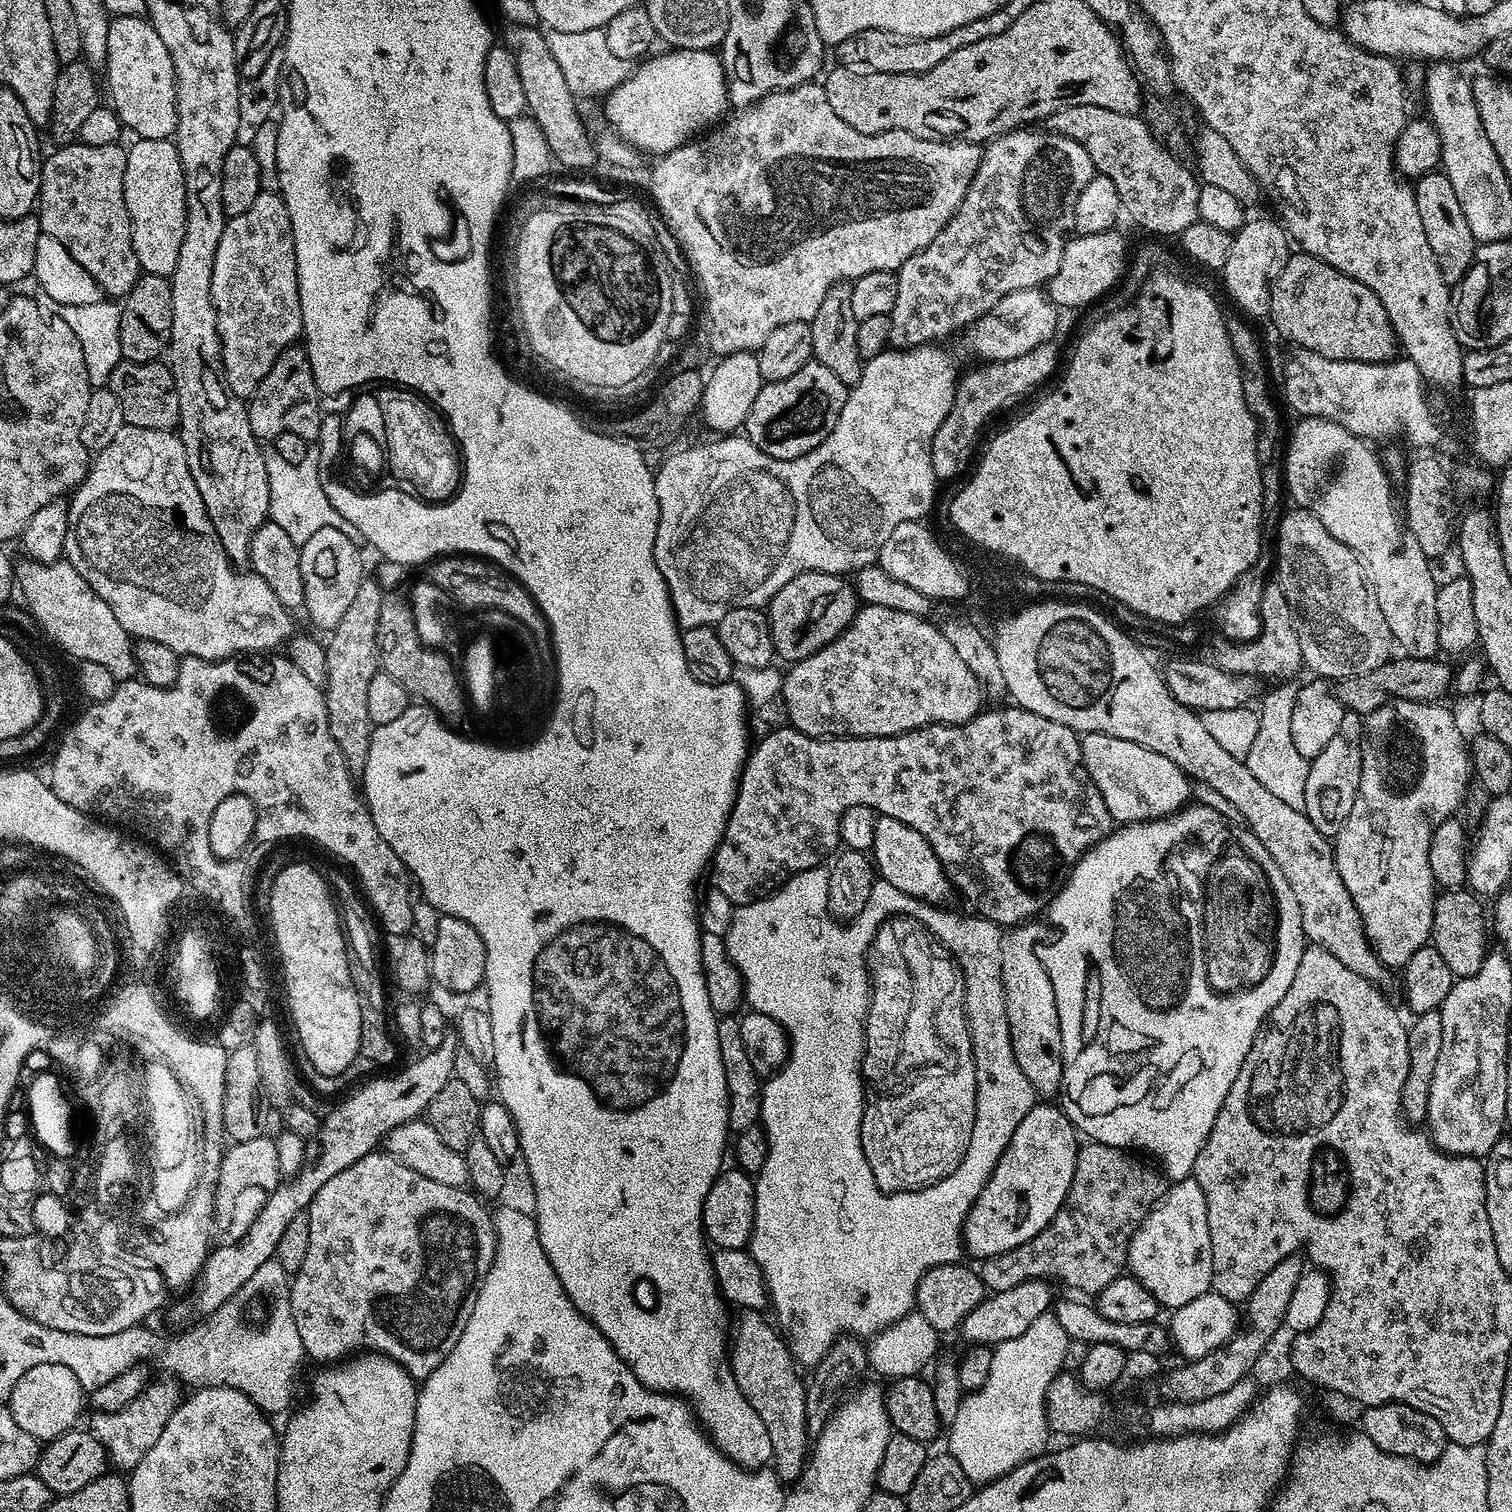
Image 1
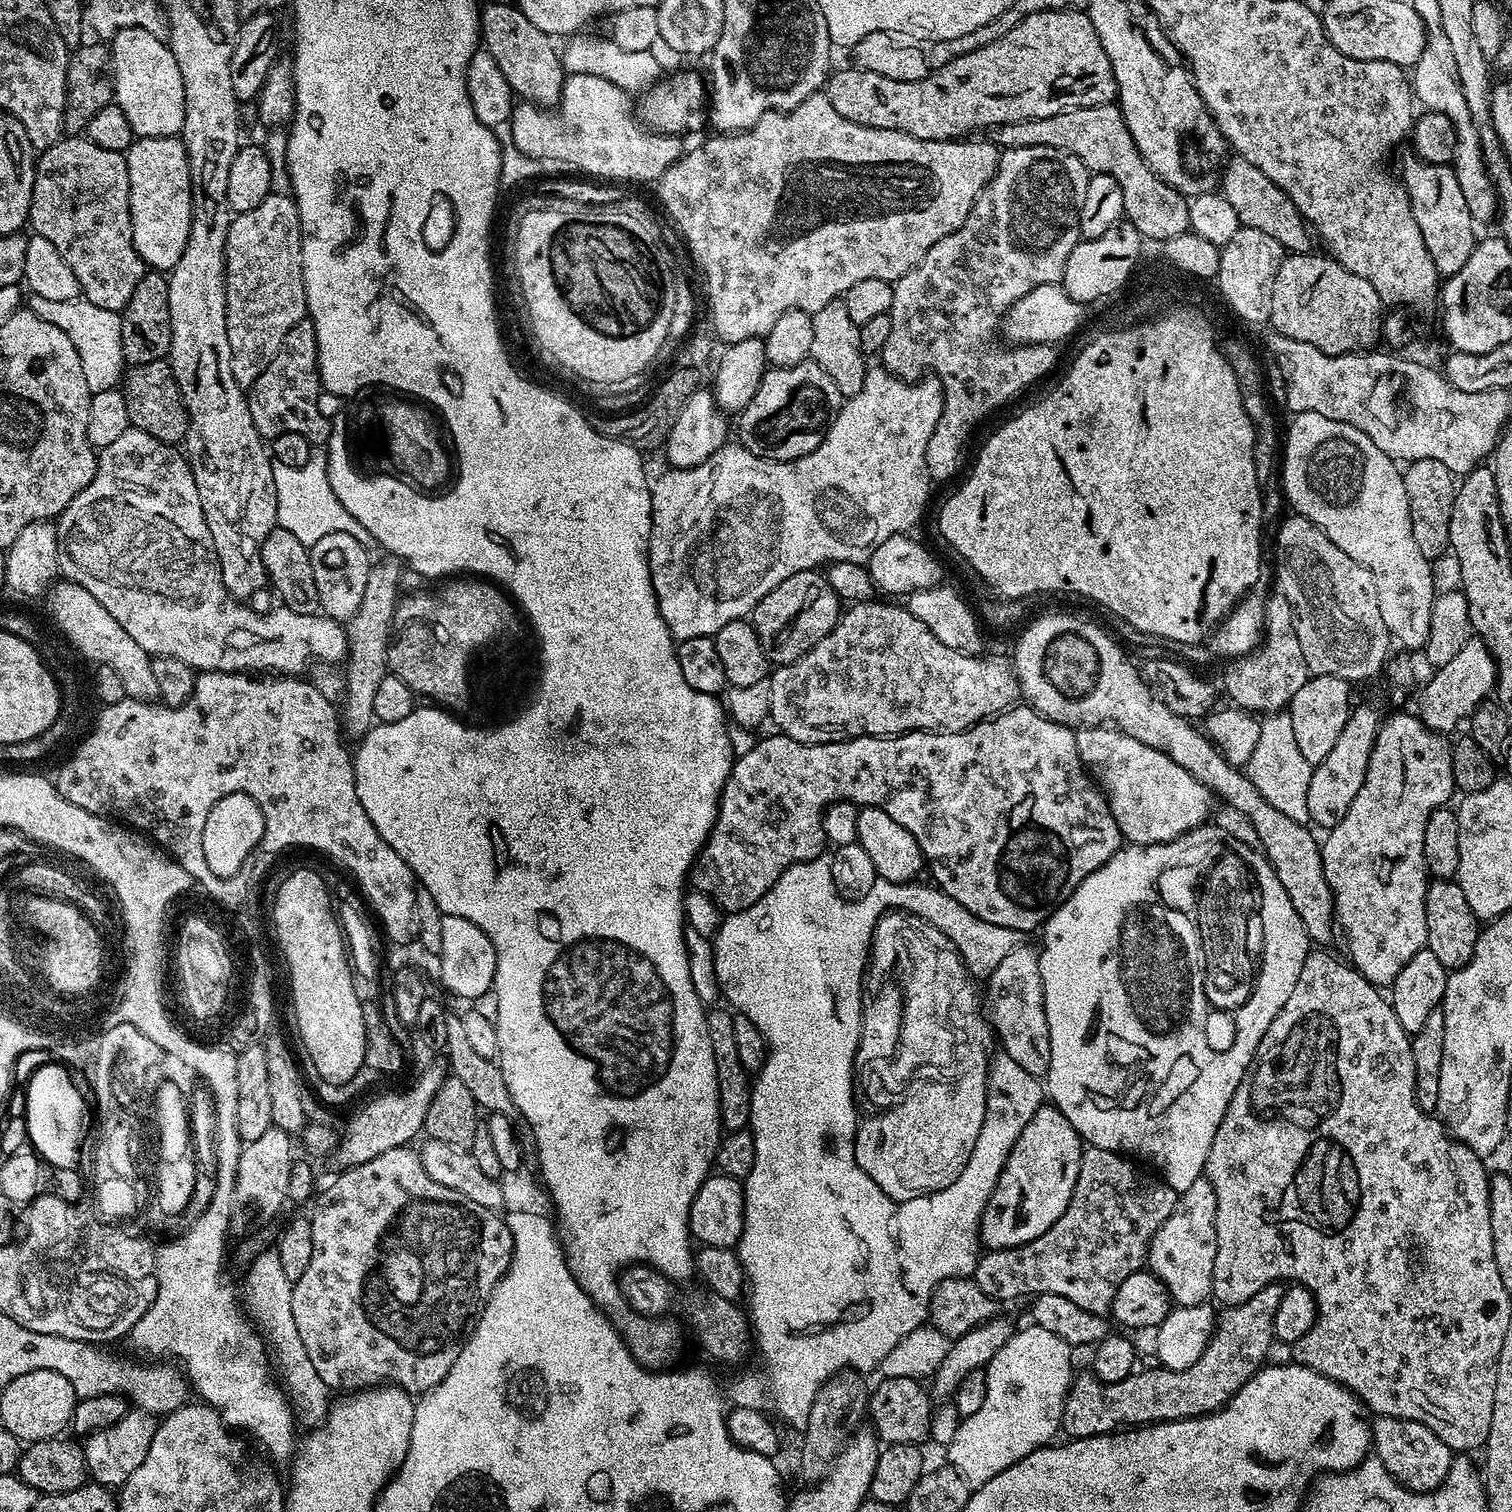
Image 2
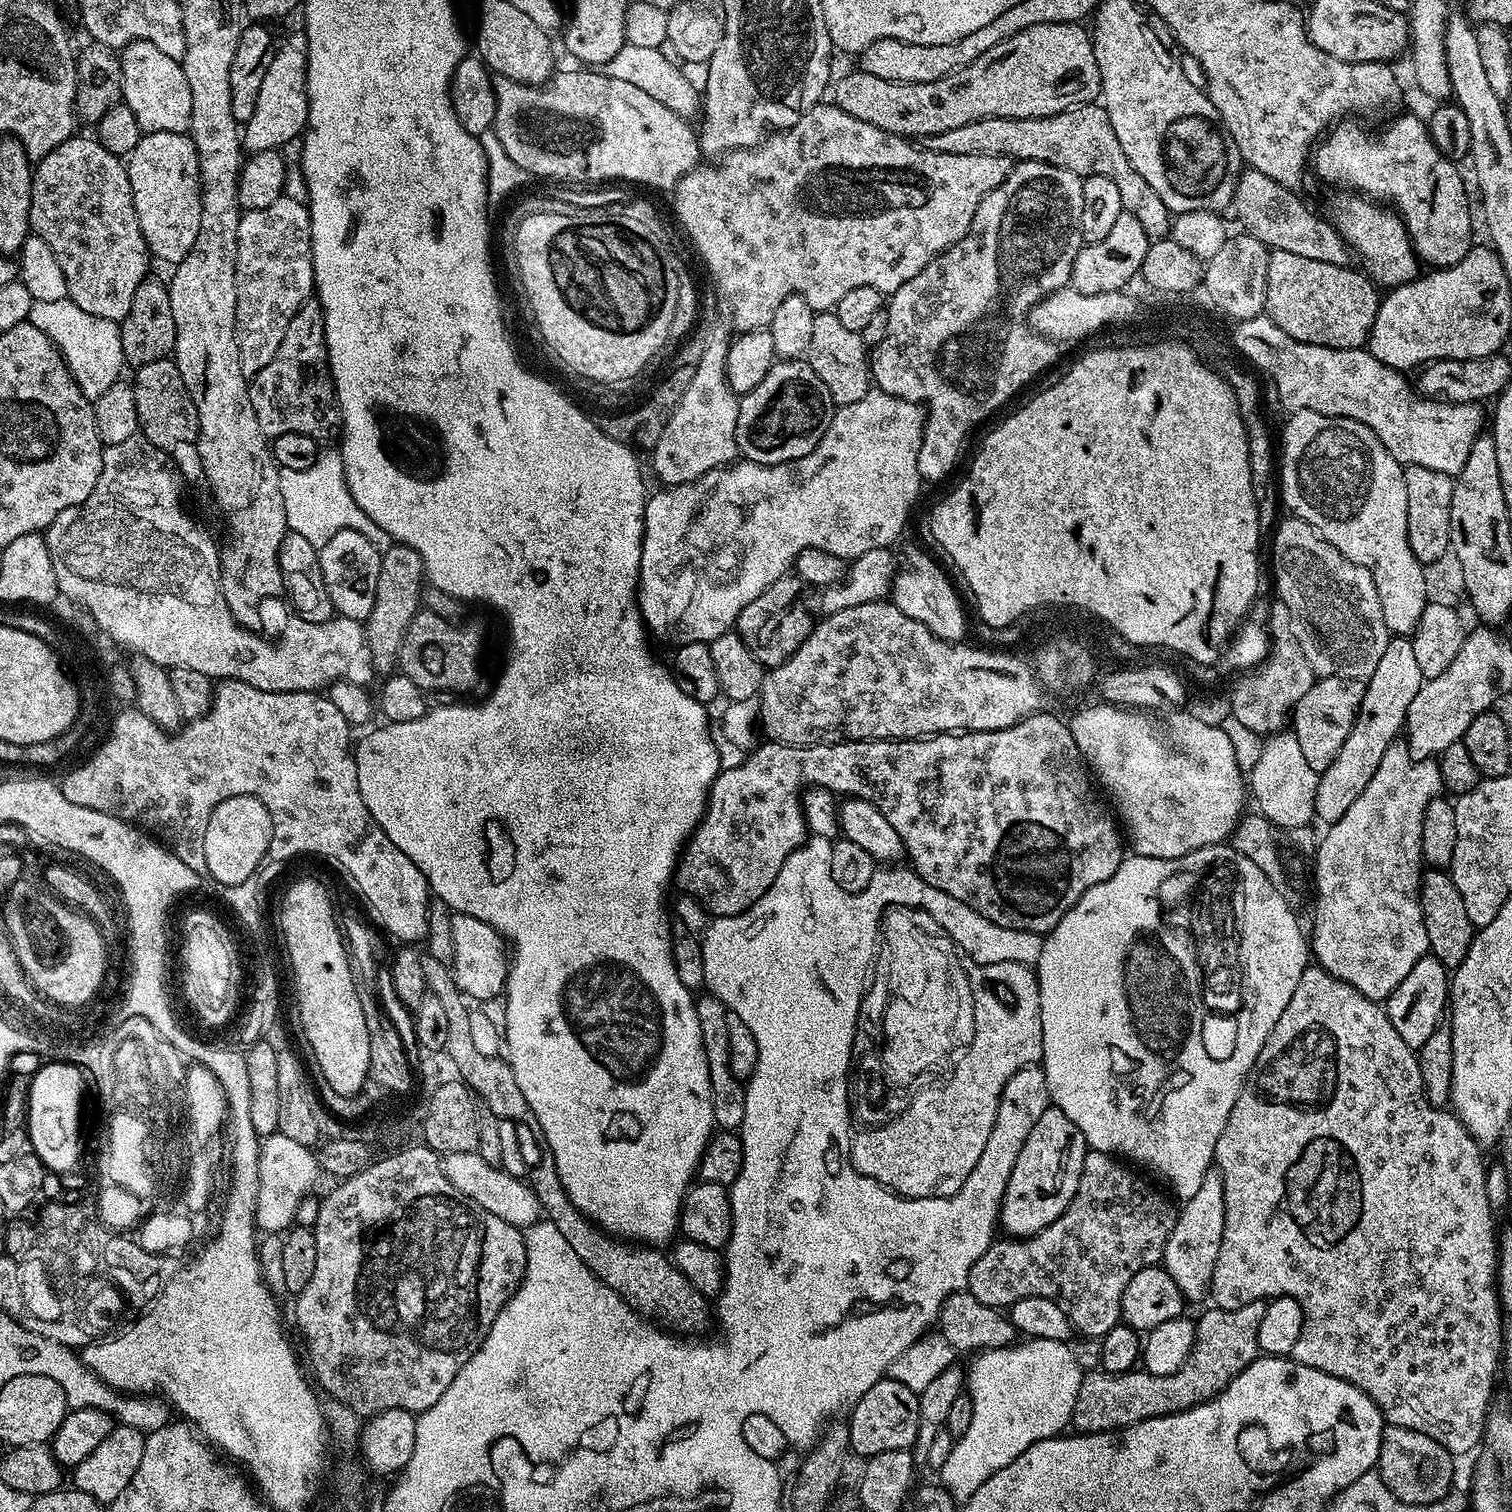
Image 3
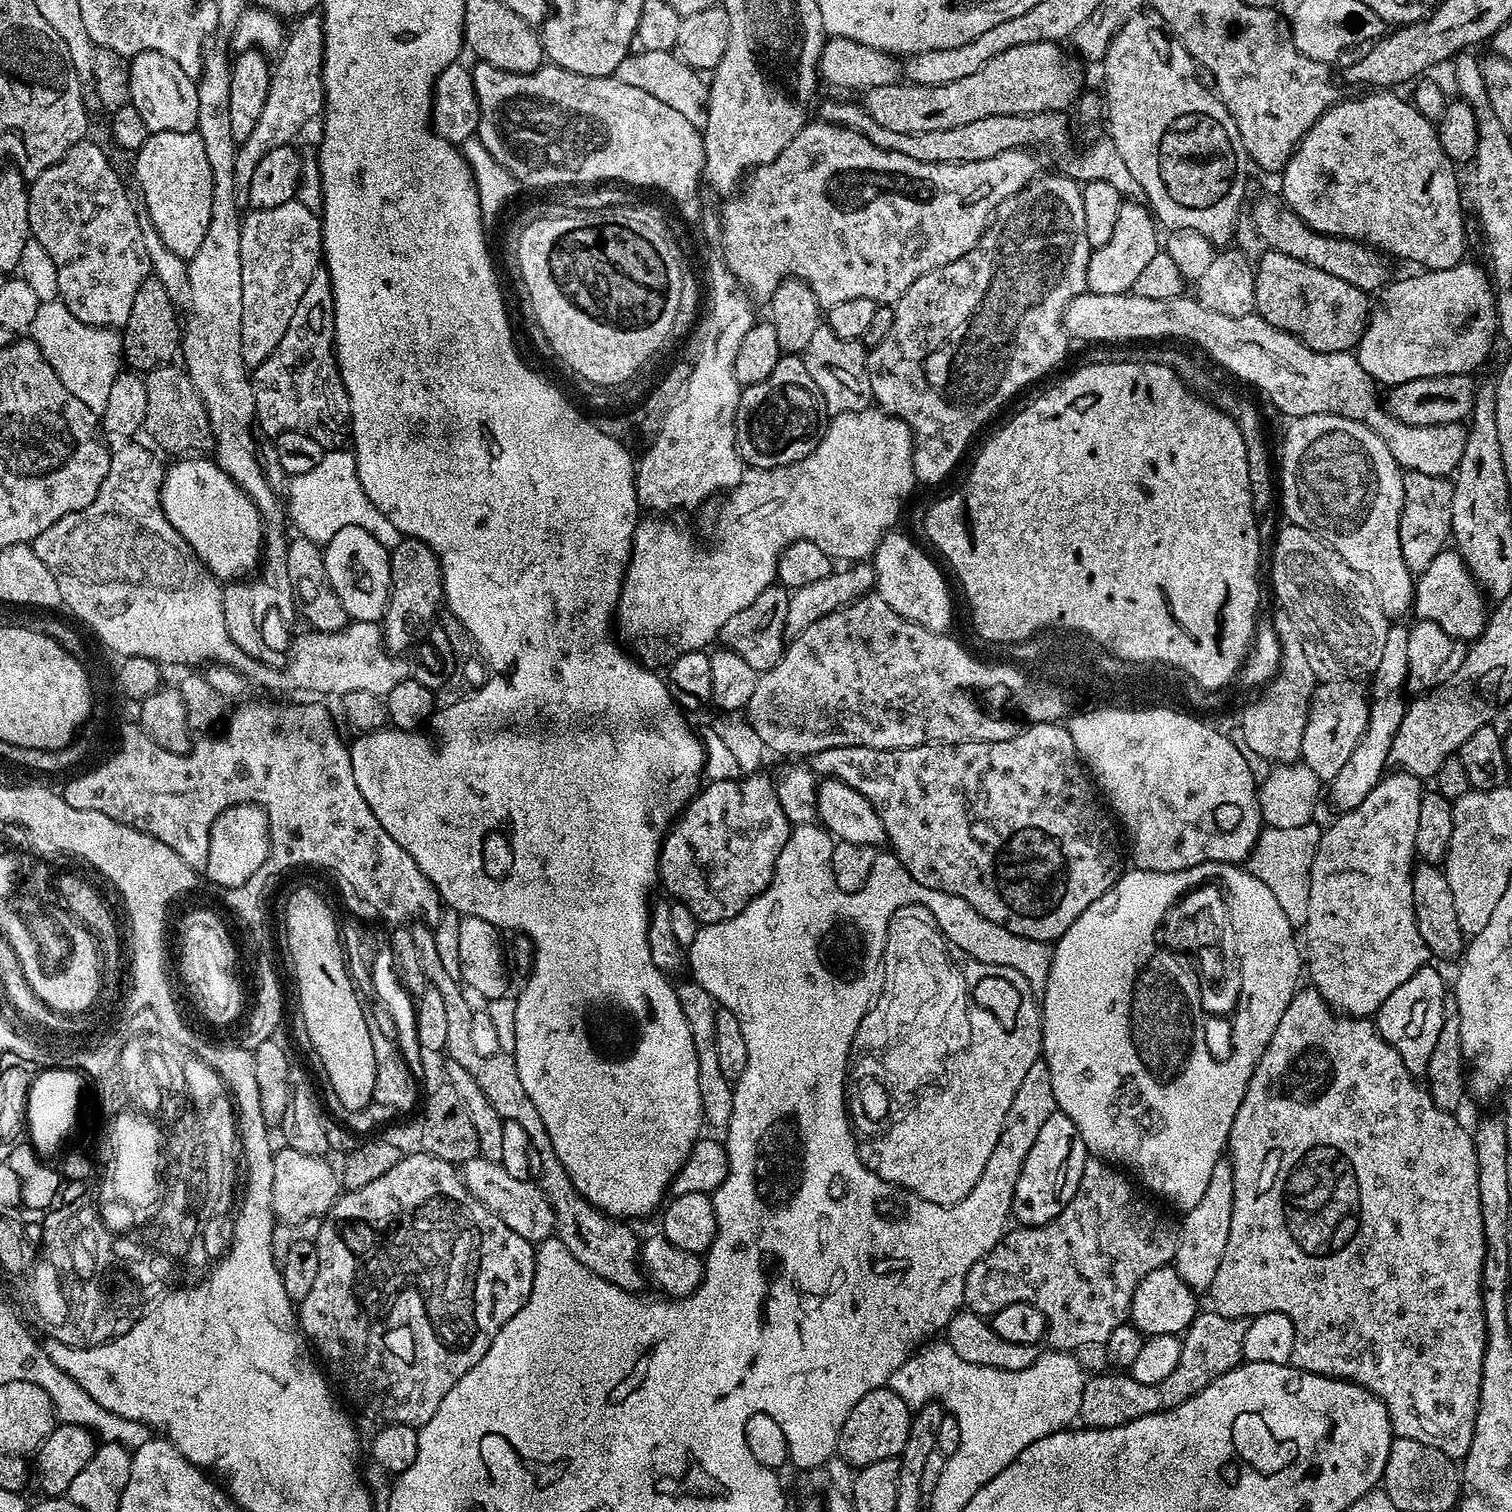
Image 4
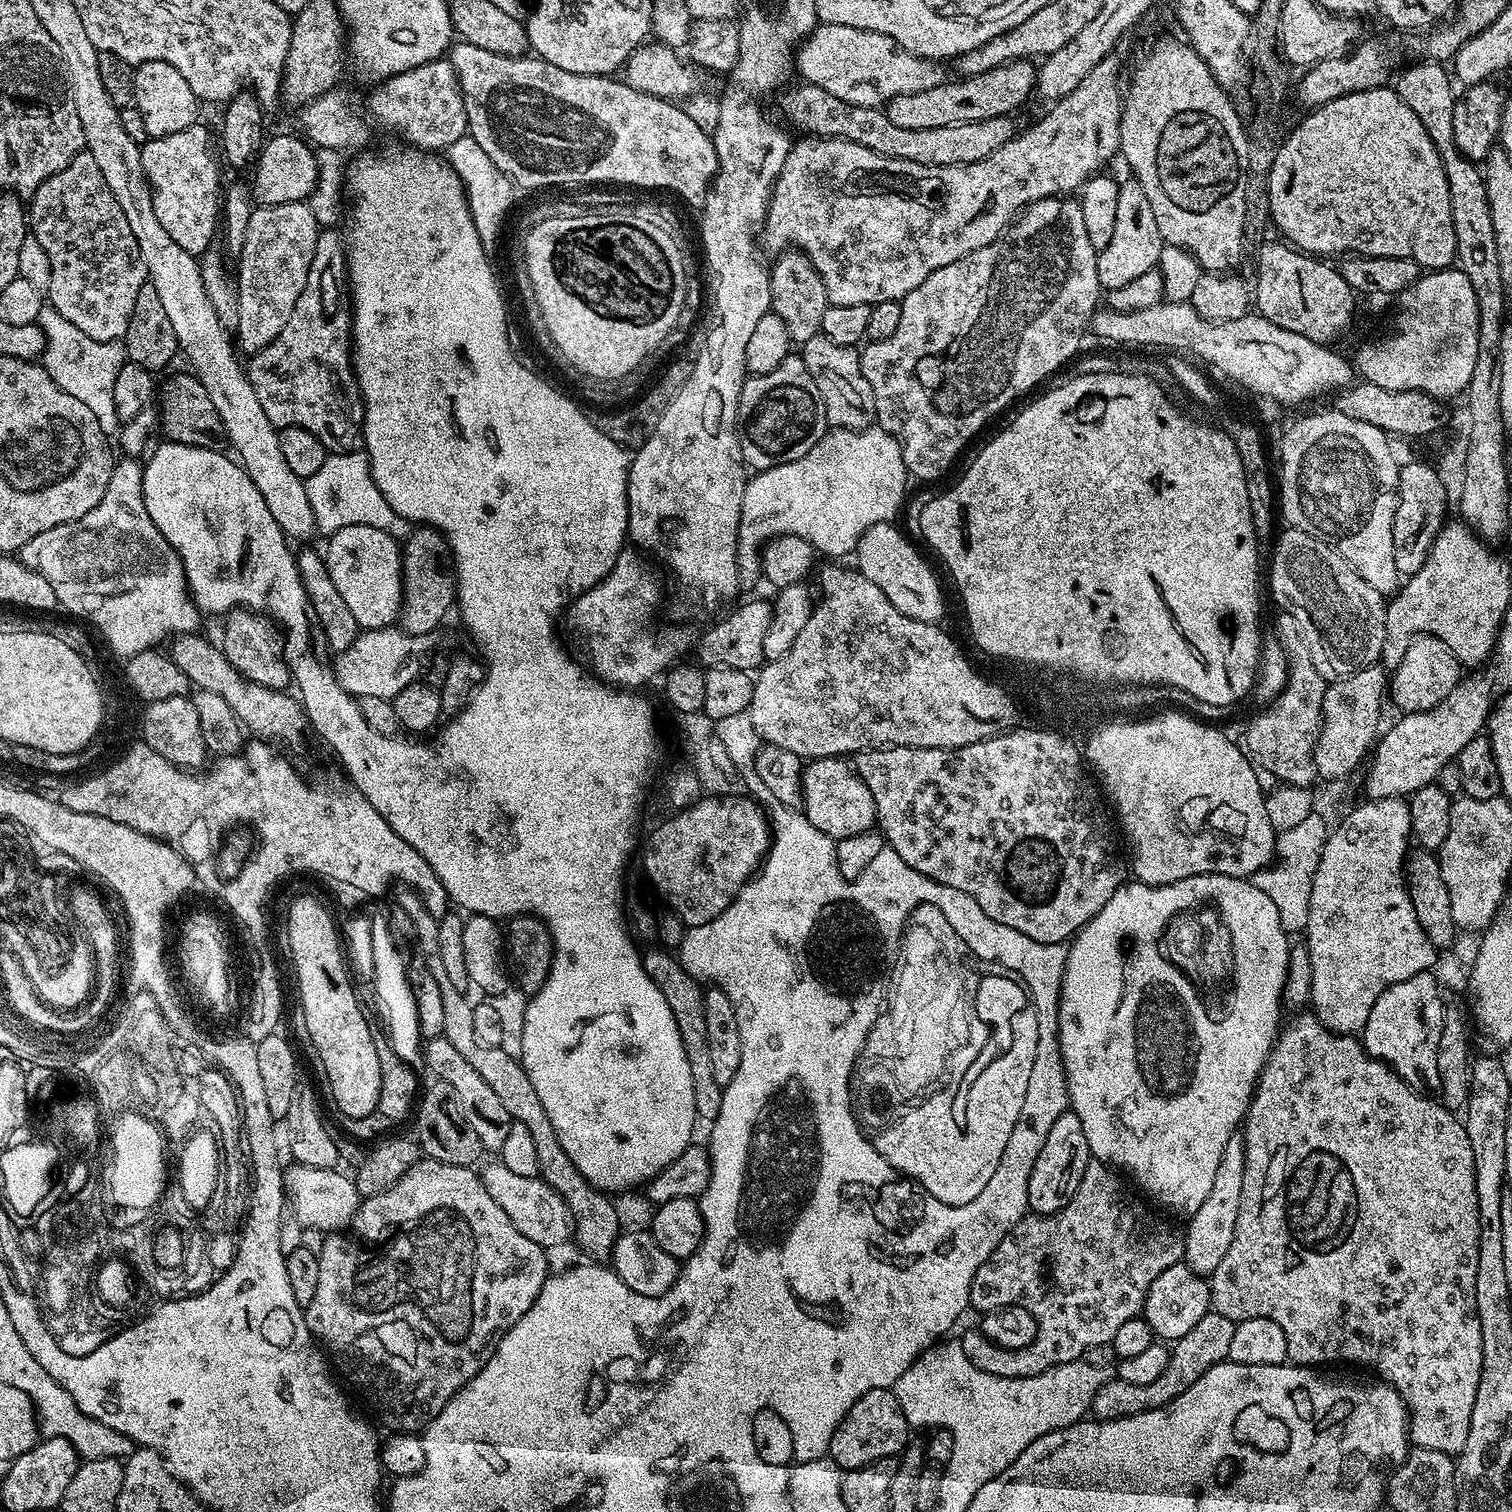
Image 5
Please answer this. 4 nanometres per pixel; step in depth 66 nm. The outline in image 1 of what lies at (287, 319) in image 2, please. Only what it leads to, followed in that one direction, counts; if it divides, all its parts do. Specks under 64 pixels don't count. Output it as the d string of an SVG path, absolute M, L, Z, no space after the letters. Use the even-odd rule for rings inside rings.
M260 191L246 214L225 223L218 254L214 254L210 294L218 322L224 381L236 396L251 398L262 378L270 374L278 354L293 347L304 330L290 214L286 214L279 191Z

